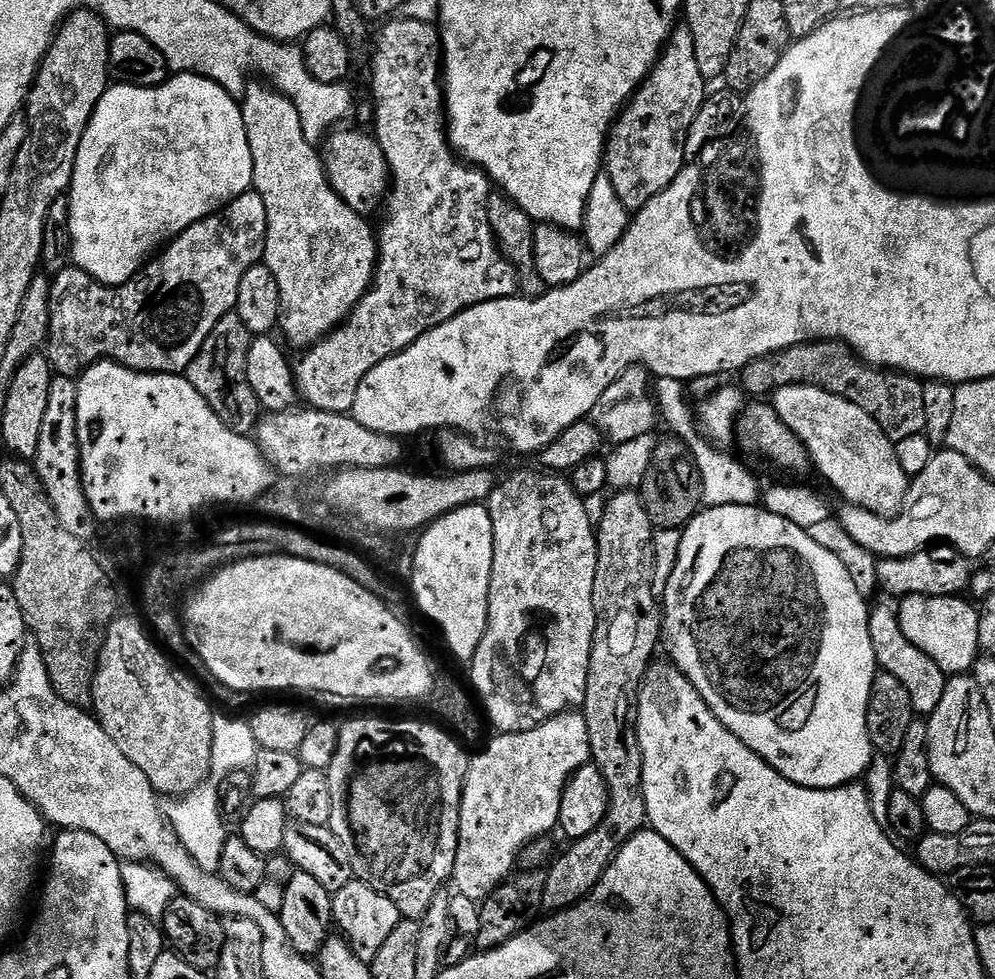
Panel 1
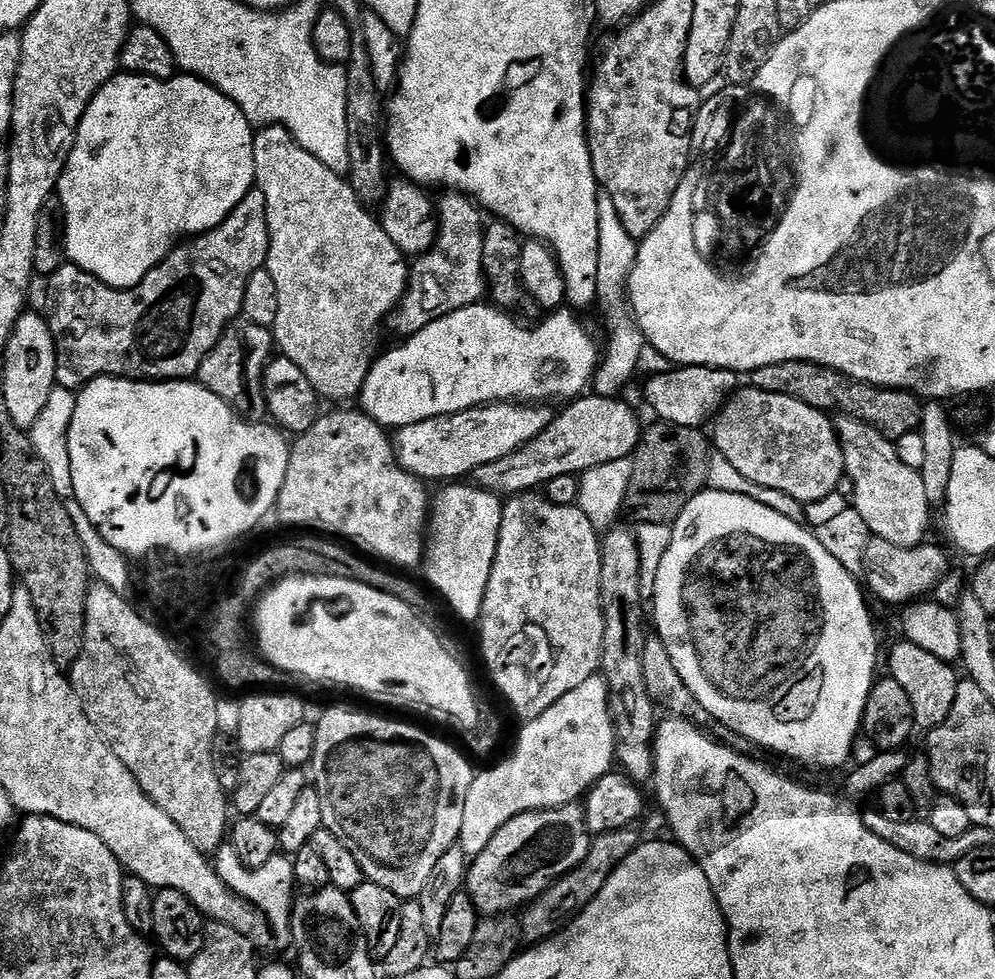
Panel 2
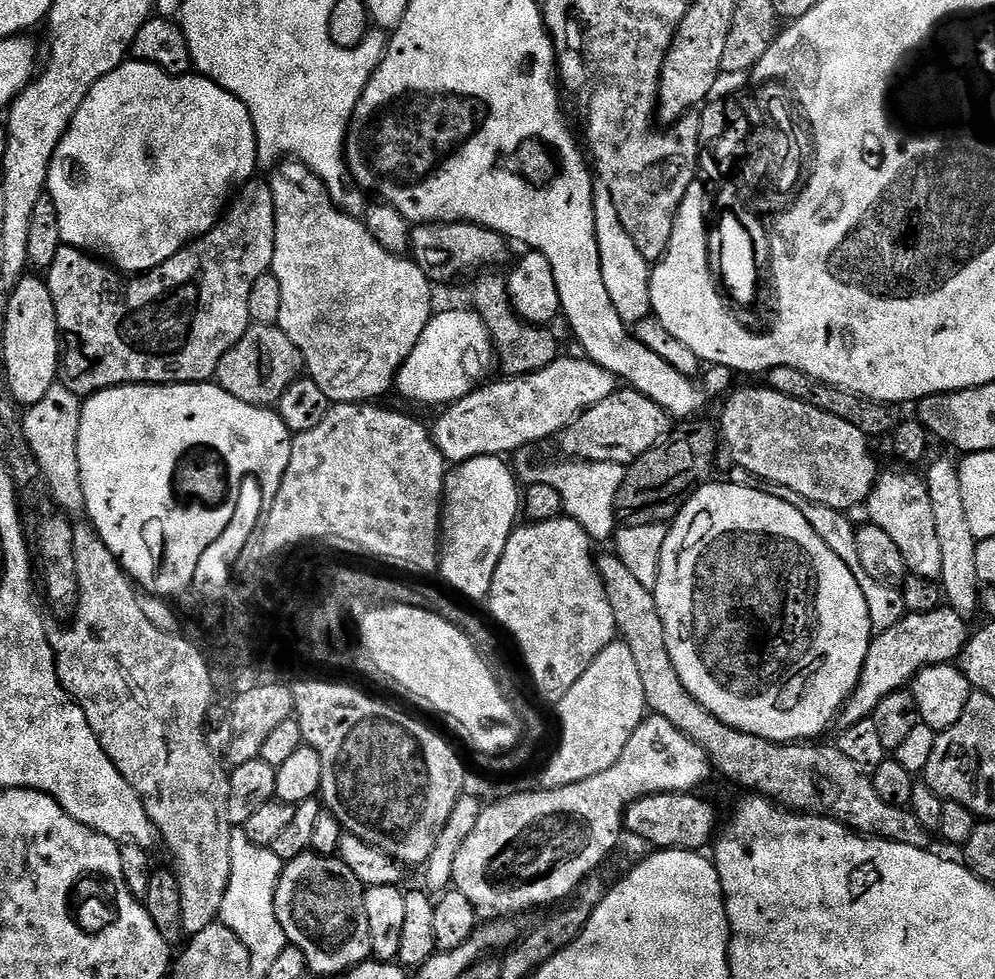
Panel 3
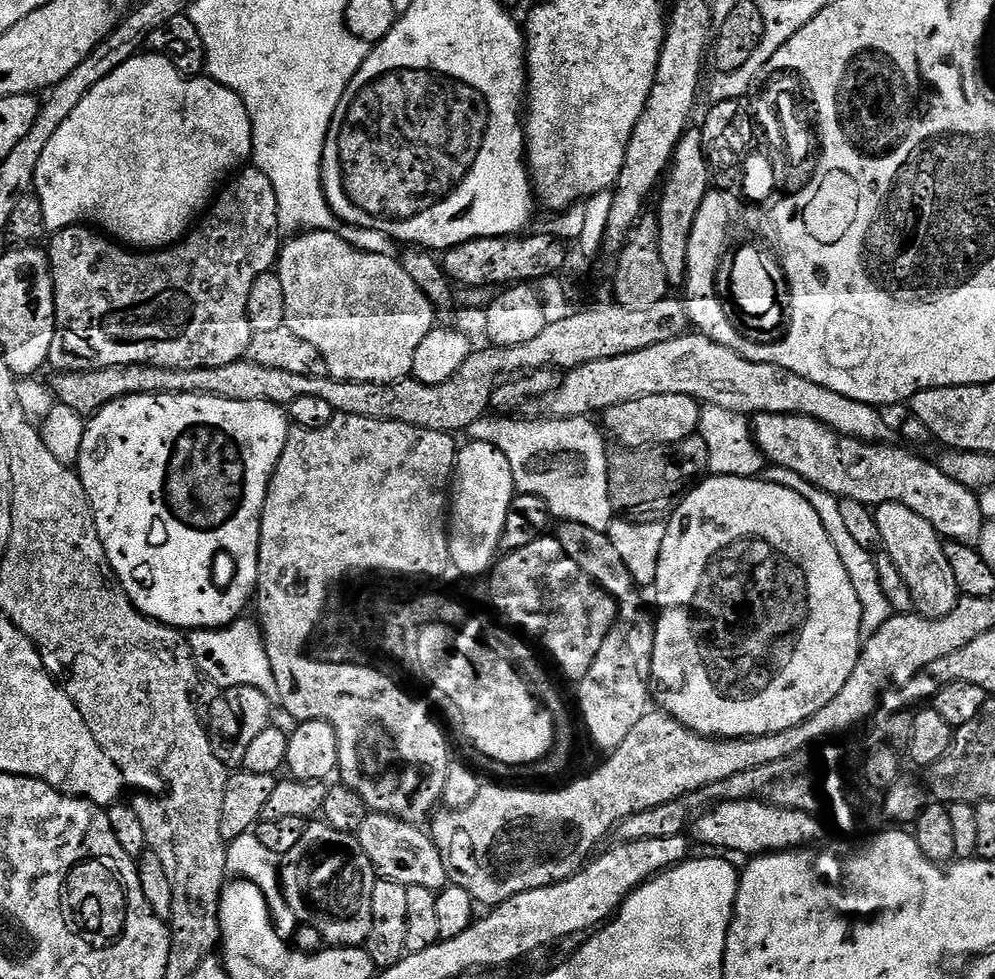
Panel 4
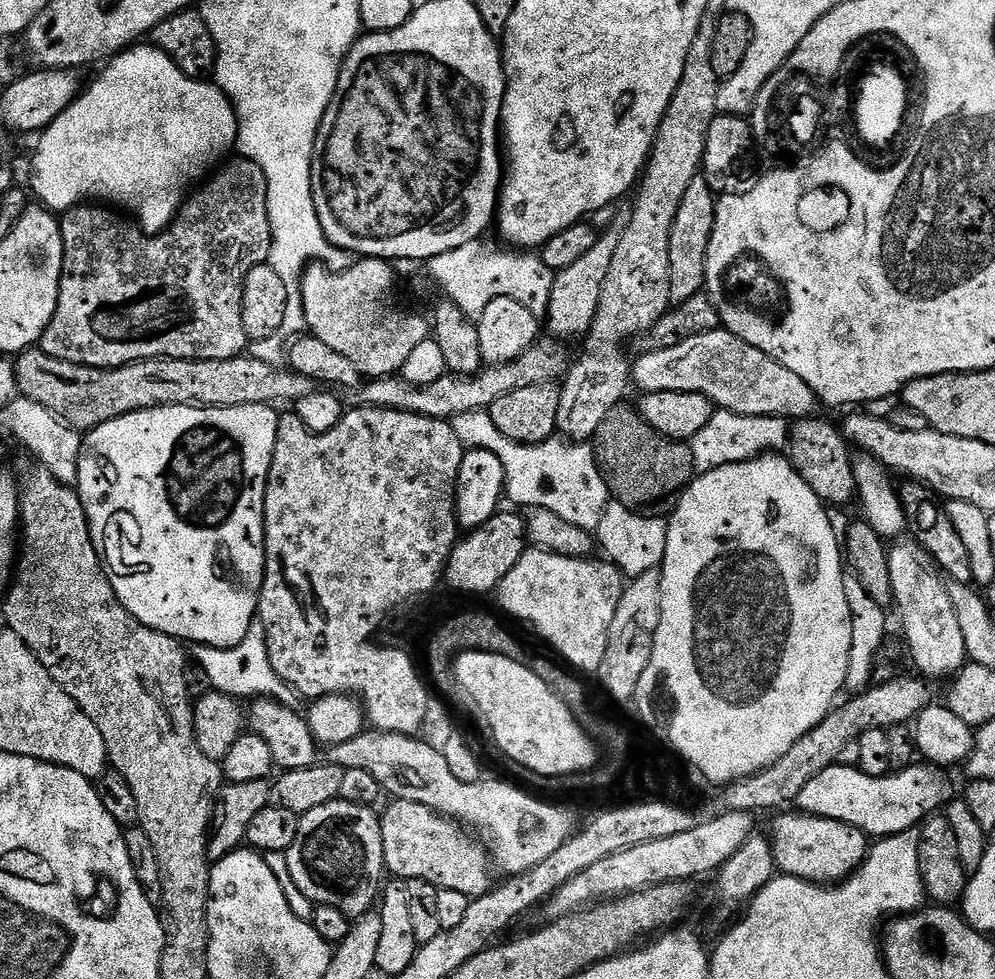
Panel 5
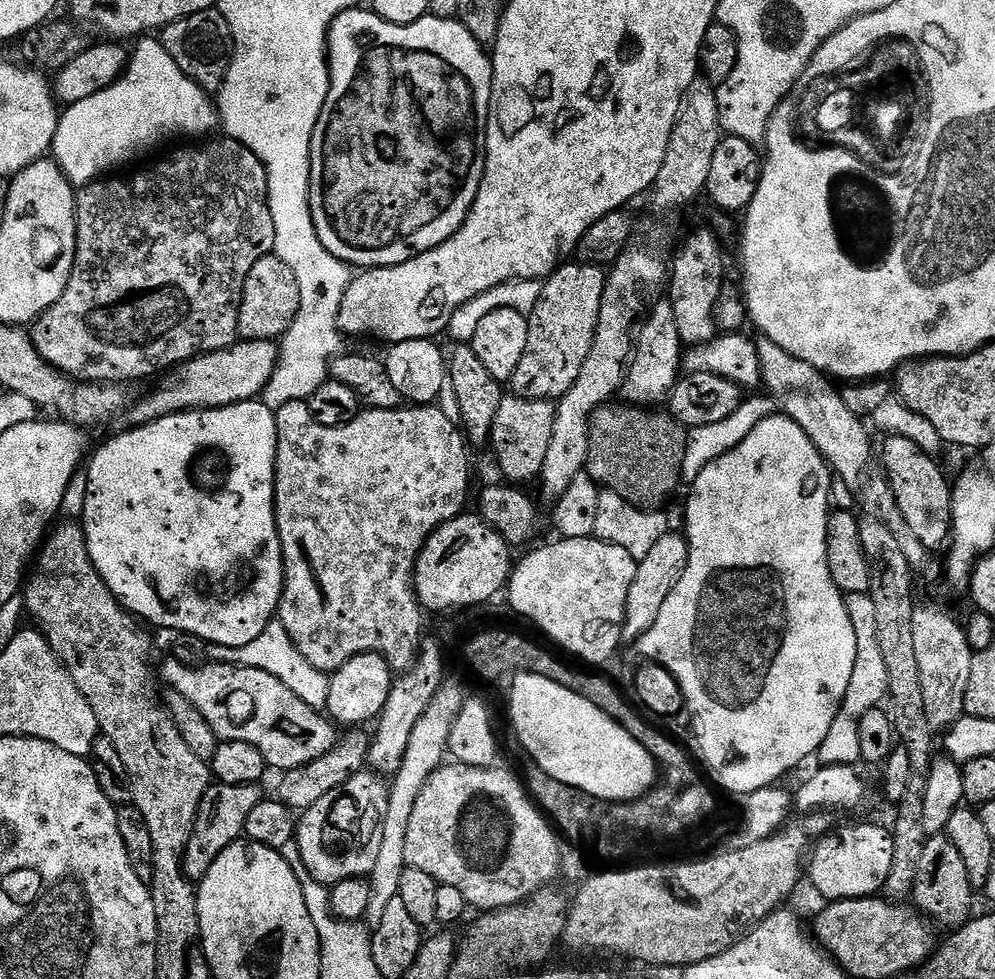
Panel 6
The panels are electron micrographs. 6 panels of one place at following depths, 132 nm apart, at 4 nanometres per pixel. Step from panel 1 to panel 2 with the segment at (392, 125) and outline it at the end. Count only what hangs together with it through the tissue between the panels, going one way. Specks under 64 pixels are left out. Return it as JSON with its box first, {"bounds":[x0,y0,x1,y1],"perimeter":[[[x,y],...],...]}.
{"bounds":[390,191,486,338],"perimeter":[[[449,191],[438,200],[438,219],[440,232],[434,246],[424,255],[415,257],[408,273],[408,289],[400,299],[400,307],[390,317],[390,325],[400,338],[418,334],[418,330],[430,326],[430,322],[454,314],[454,310],[481,303],[486,296],[482,266],[485,213],[472,197]]]}

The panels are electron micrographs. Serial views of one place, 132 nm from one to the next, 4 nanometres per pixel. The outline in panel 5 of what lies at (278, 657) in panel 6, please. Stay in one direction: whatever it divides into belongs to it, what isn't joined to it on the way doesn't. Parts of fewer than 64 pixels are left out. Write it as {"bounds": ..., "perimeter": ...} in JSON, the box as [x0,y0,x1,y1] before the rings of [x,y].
{"bounds":[196,622,298,705],"perimeter":[[[257,622],[250,626],[246,638],[238,642],[233,648],[205,648],[197,647],[196,660],[200,663],[202,671],[208,675],[208,680],[213,689],[224,692],[227,696],[237,698],[271,698],[280,701],[281,704],[291,705],[292,699],[297,699],[298,694],[288,683],[277,674],[272,665],[272,659],[268,653],[266,642],[266,630],[264,625]]]}

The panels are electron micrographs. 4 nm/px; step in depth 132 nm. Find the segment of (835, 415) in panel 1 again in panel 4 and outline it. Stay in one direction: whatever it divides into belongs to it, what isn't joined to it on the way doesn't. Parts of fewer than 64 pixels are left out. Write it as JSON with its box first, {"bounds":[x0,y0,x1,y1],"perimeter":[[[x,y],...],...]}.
{"bounds":[874,504,960,620],"perimeter":[[[881,504],[874,515],[880,535],[879,543],[883,551],[894,558],[894,566],[902,573],[906,587],[910,590],[912,607],[915,615],[925,616],[928,620],[946,618],[950,610],[960,601],[958,582],[954,582],[954,570],[950,570],[950,561],[946,559],[945,541],[936,533],[934,526],[922,518],[922,514],[914,514],[910,506],[901,504]]]}

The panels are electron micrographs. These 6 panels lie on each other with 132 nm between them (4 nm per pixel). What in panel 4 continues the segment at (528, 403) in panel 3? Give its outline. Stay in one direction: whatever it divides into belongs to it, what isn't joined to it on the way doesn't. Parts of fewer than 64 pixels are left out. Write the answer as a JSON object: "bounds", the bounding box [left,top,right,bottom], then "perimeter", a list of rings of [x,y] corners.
{"bounds":[542,334,893,444],"perimeter":[[[685,334],[676,340],[662,342],[650,346],[649,349],[638,350],[636,353],[622,354],[621,357],[606,358],[602,361],[592,361],[571,369],[564,380],[549,396],[543,397],[542,405],[549,417],[570,419],[571,416],[591,417],[594,412],[603,414],[609,408],[622,402],[630,402],[634,398],[642,398],[650,394],[686,394],[699,400],[705,405],[724,407],[728,411],[739,414],[786,414],[787,416],[805,416],[814,418],[830,430],[867,444],[882,444],[893,439],[892,428],[884,421],[879,407],[858,402],[854,398],[846,398],[846,394],[834,394],[834,390],[826,390],[826,386],[818,386],[818,382],[810,382],[810,378],[802,378],[802,374],[794,374],[794,370],[786,370],[777,364],[766,362],[750,362],[739,356],[734,350],[711,340],[709,336]]]}

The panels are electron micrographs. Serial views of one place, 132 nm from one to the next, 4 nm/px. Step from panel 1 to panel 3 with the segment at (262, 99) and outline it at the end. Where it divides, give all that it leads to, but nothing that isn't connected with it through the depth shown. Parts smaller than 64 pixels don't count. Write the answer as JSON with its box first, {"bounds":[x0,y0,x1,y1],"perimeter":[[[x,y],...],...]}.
{"bounds":[270,158,434,404],"perimeter":[[[291,158],[275,165],[276,173],[270,177],[272,194],[274,200],[274,258],[270,269],[272,276],[278,278],[278,287],[282,289],[282,314],[280,315],[280,327],[298,346],[298,350],[304,359],[307,379],[318,382],[322,394],[332,404],[362,404],[365,402],[379,401],[379,396],[384,396],[389,391],[393,391],[396,383],[396,371],[410,358],[410,350],[418,346],[418,338],[422,338],[422,330],[432,321],[434,307],[432,308],[432,288],[433,281],[428,279],[426,274],[417,266],[411,258],[386,250],[378,246],[378,242],[371,237],[367,226],[353,216],[347,216],[333,204],[330,194],[326,190],[324,183],[315,174],[298,160]]]}

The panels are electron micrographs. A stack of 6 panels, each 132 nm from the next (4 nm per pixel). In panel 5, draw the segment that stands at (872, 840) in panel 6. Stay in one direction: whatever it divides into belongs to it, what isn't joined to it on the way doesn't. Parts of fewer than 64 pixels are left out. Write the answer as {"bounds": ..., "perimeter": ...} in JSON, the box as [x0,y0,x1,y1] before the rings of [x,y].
{"bounds":[770,810,869,886],"perimeter":[[[799,810],[785,811],[776,818],[772,824],[770,843],[777,869],[783,875],[831,886],[847,880],[868,856],[869,837],[854,826],[830,818],[809,816]]]}

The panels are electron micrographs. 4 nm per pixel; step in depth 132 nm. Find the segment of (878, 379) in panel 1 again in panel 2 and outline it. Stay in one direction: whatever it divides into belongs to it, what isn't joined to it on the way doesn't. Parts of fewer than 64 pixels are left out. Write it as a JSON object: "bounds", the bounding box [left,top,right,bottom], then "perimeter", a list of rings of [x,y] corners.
{"bounds":[750,360,924,442],"perimeter":[[[809,360],[778,362],[774,366],[762,366],[750,374],[751,387],[766,390],[770,394],[786,394],[786,398],[798,398],[806,406],[814,406],[820,412],[853,416],[878,430],[887,440],[895,442],[902,434],[917,431],[922,422],[924,404],[921,397],[902,388],[878,388],[875,384],[864,384],[851,380],[838,370],[818,366]]]}

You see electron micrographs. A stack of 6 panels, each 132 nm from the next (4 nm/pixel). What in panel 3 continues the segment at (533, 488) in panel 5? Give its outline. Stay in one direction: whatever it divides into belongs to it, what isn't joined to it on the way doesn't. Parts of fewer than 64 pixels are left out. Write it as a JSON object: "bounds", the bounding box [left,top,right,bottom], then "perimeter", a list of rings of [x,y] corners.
{"bounds":[521,460,625,543],"perimeter":[[[577,460],[557,461],[554,464],[540,464],[532,468],[526,468],[523,472],[521,470],[521,479],[527,485],[544,484],[554,486],[562,497],[565,515],[578,522],[595,543],[611,541],[618,527],[615,509],[616,498],[625,478],[625,465]]]}

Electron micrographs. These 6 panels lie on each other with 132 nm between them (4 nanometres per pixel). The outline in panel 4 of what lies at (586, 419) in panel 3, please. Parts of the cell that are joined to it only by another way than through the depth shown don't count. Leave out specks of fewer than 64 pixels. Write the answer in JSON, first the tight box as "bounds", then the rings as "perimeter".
{"bounds":[602,394,701,448],"perimeter":[[[650,394],[609,408],[603,413],[602,424],[623,447],[651,448],[654,444],[673,444],[697,435],[701,407],[701,401],[686,394]]]}

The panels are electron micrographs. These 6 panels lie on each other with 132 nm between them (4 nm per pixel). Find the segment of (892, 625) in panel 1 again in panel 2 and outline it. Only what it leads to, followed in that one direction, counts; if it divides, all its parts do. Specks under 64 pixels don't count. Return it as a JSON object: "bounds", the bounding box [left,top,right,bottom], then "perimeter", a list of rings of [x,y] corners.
{"bounds":[888,639,961,730],"perimeter":[[[901,639],[900,644],[892,648],[888,656],[890,678],[906,690],[910,698],[910,706],[914,706],[914,722],[917,729],[931,730],[942,726],[946,718],[950,718],[950,709],[954,707],[954,698],[958,694],[961,677],[956,676],[956,668],[951,664],[942,662],[942,658],[934,658],[927,650],[921,650],[909,640]]]}

